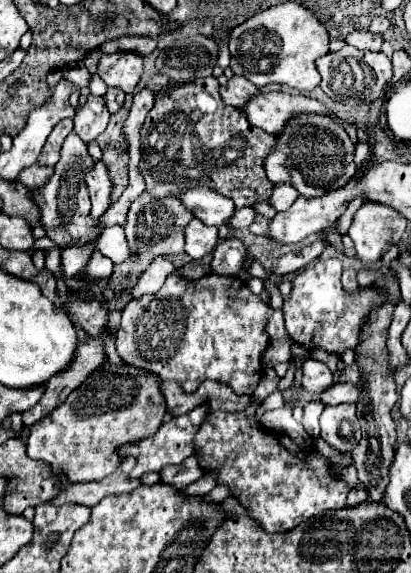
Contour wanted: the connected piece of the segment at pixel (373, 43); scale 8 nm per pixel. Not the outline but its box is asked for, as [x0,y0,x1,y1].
[344,31,382,51]

